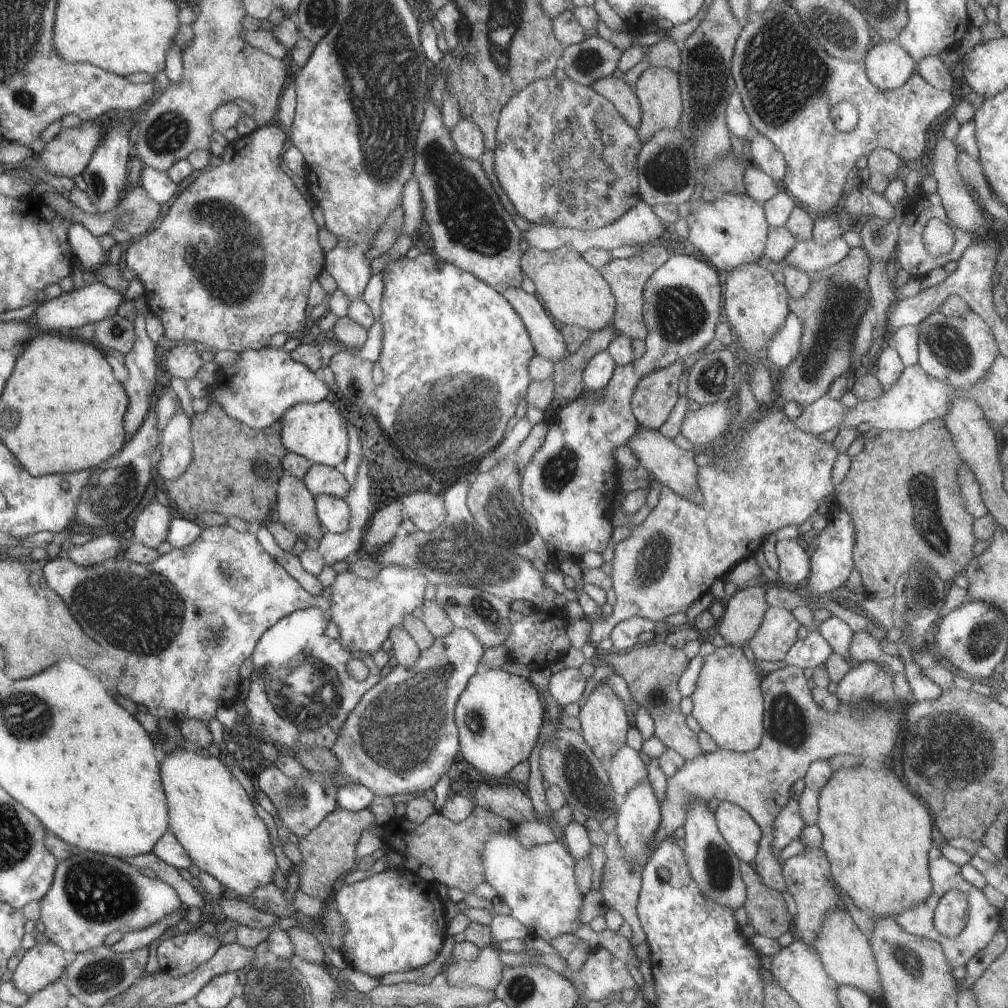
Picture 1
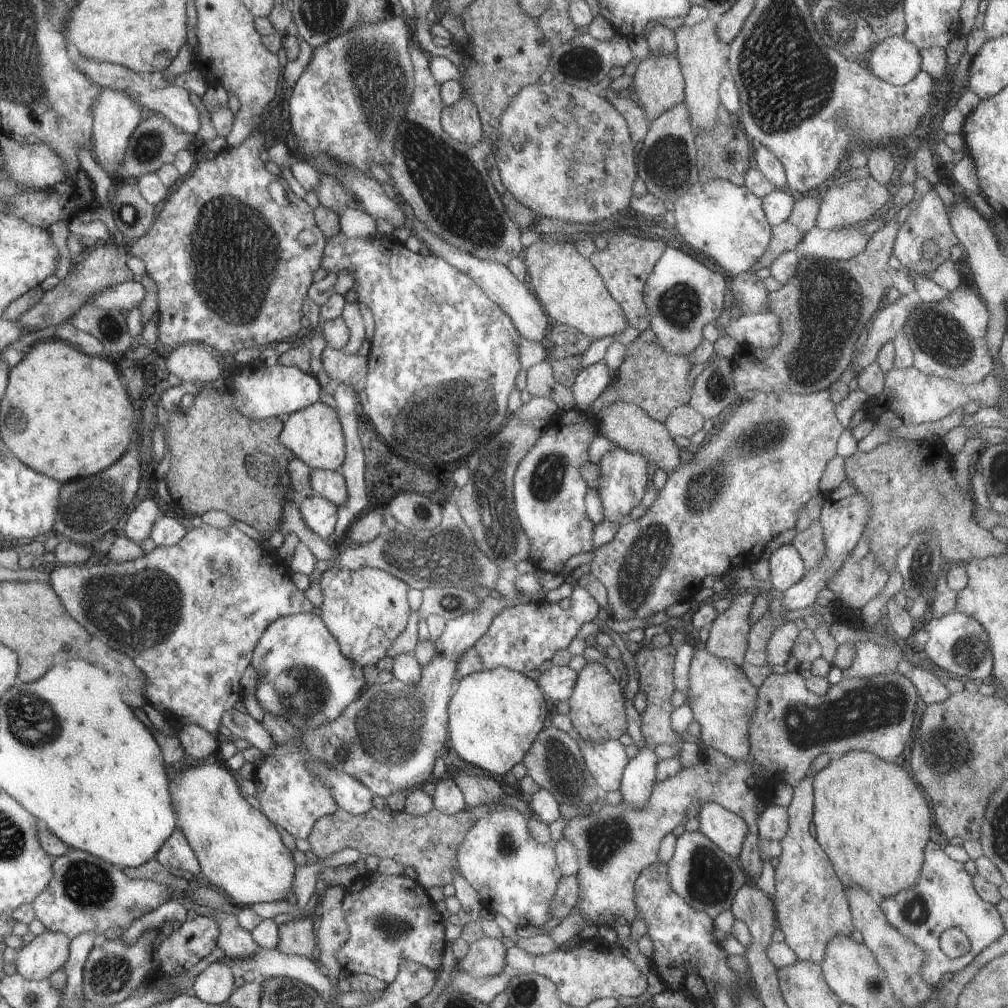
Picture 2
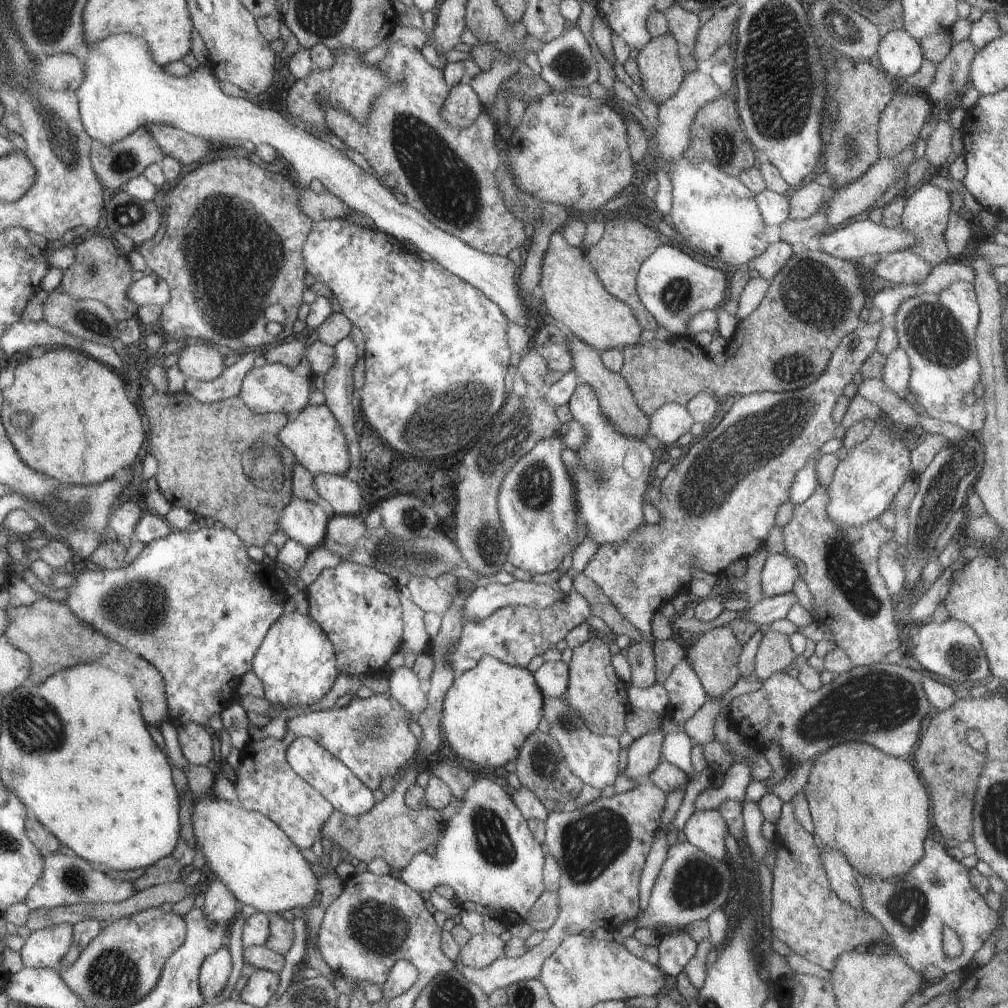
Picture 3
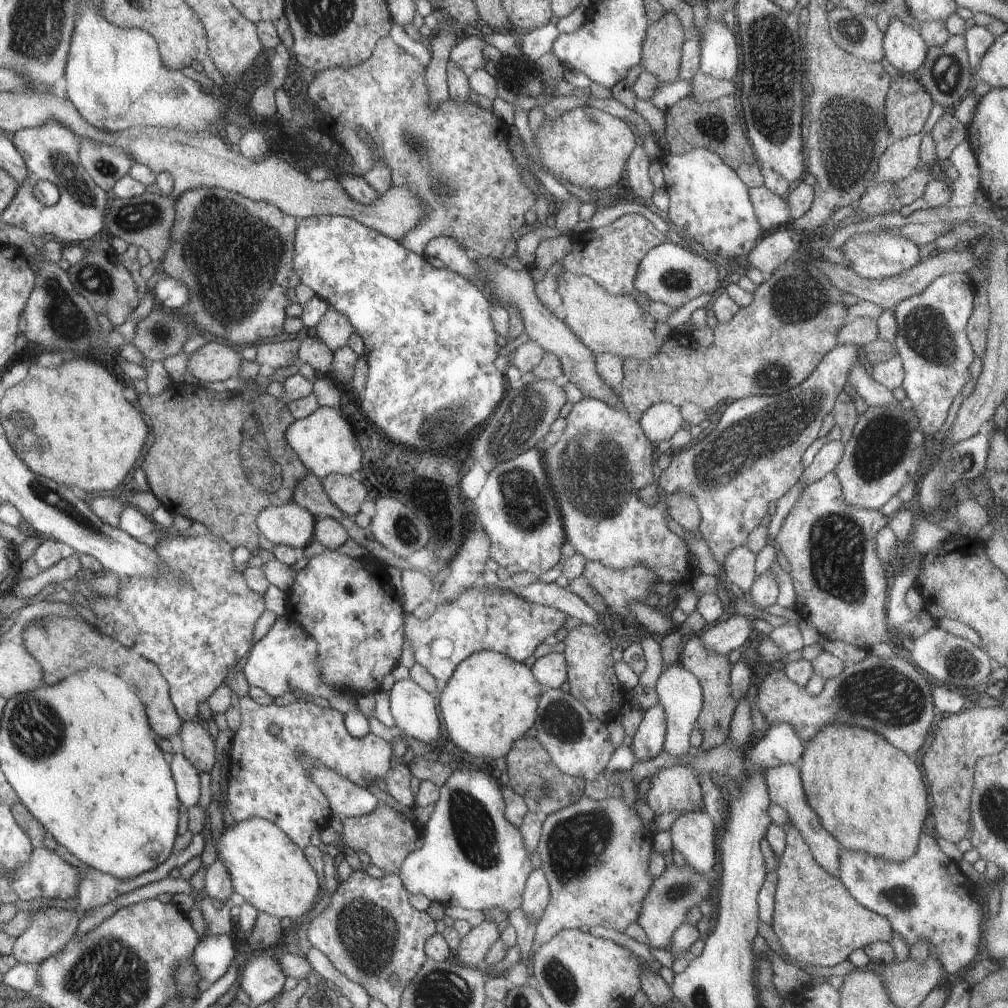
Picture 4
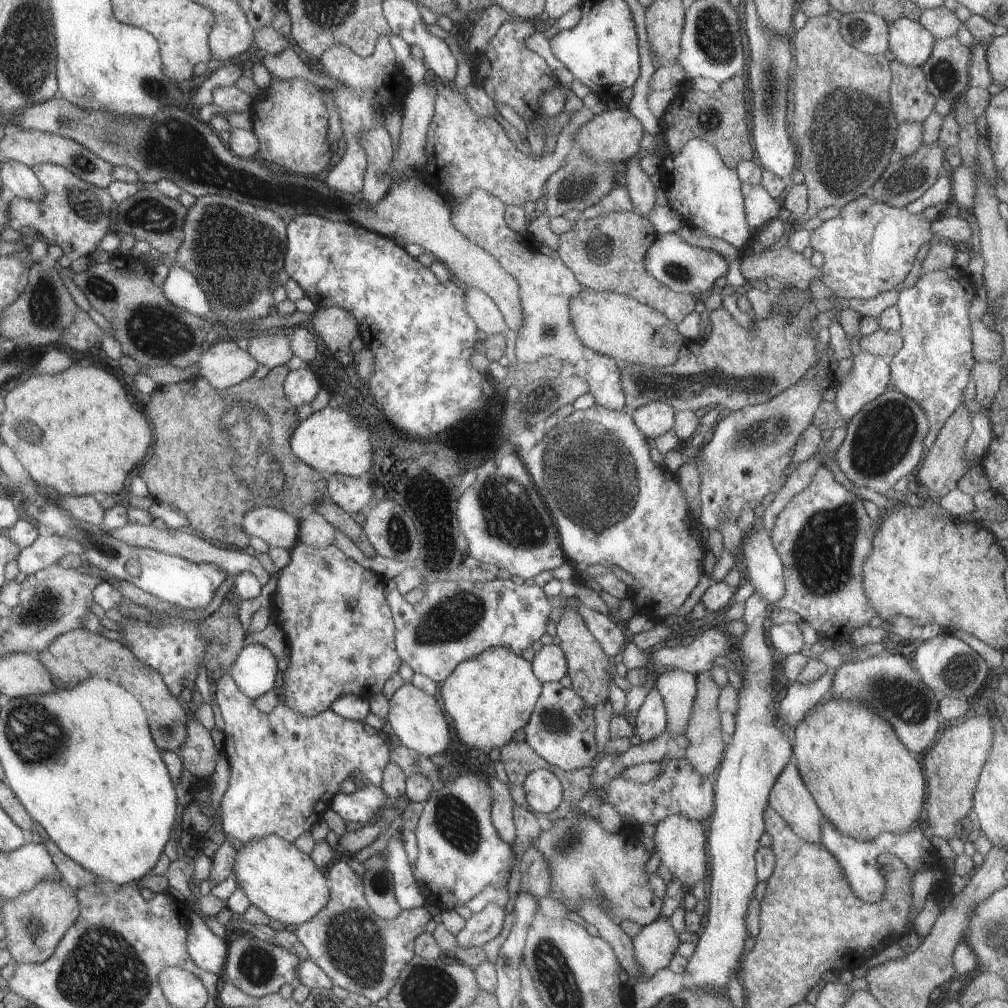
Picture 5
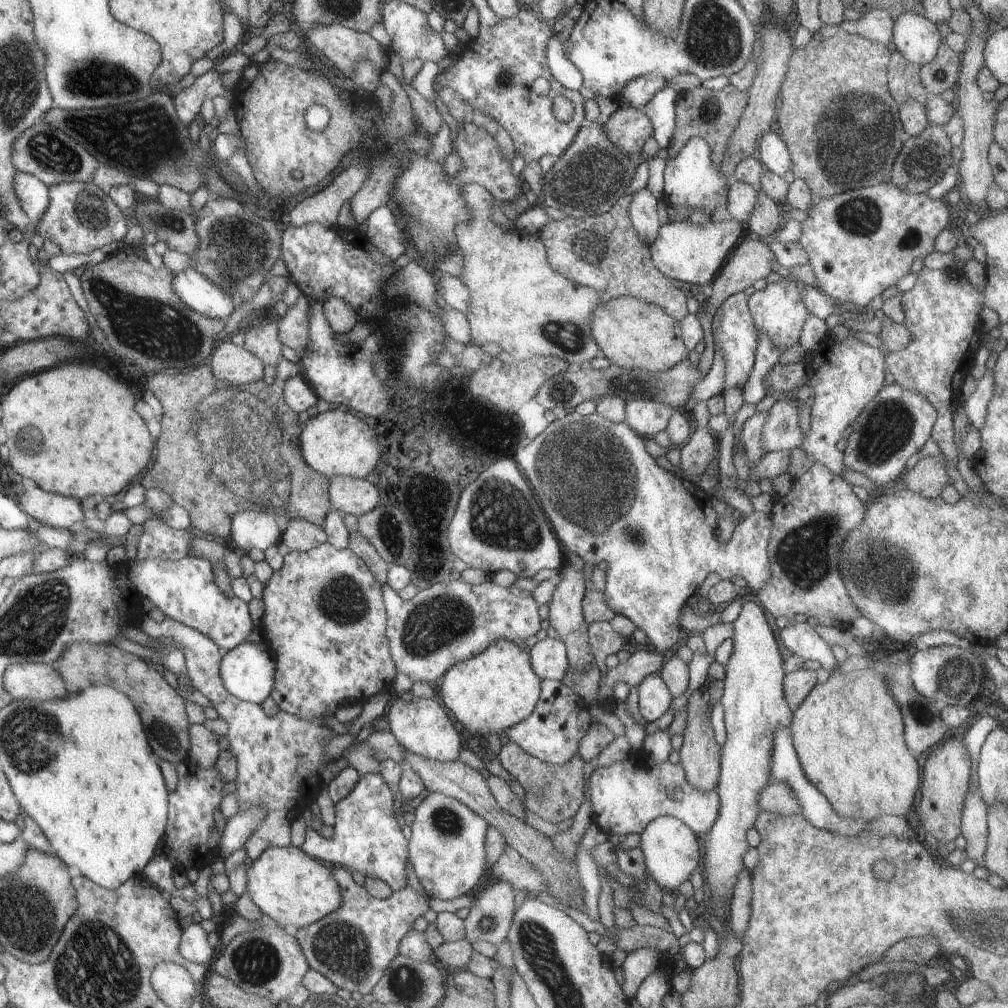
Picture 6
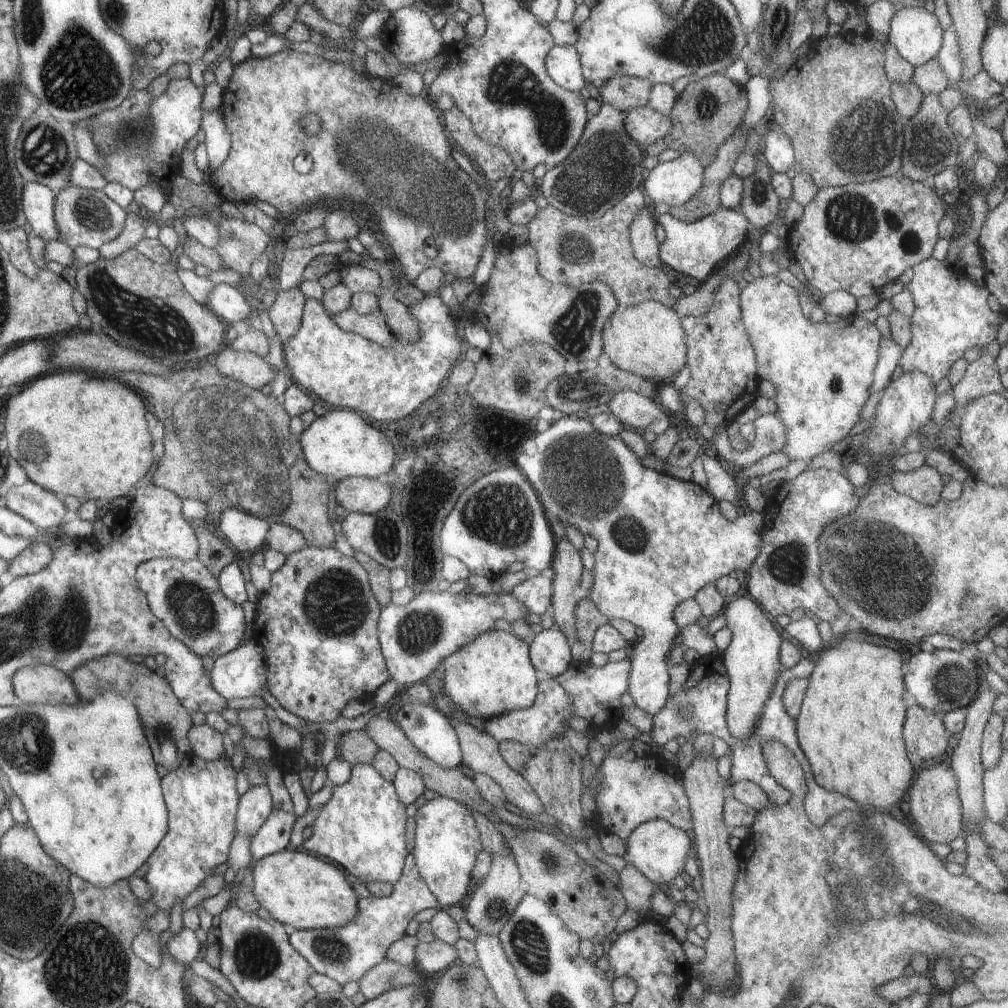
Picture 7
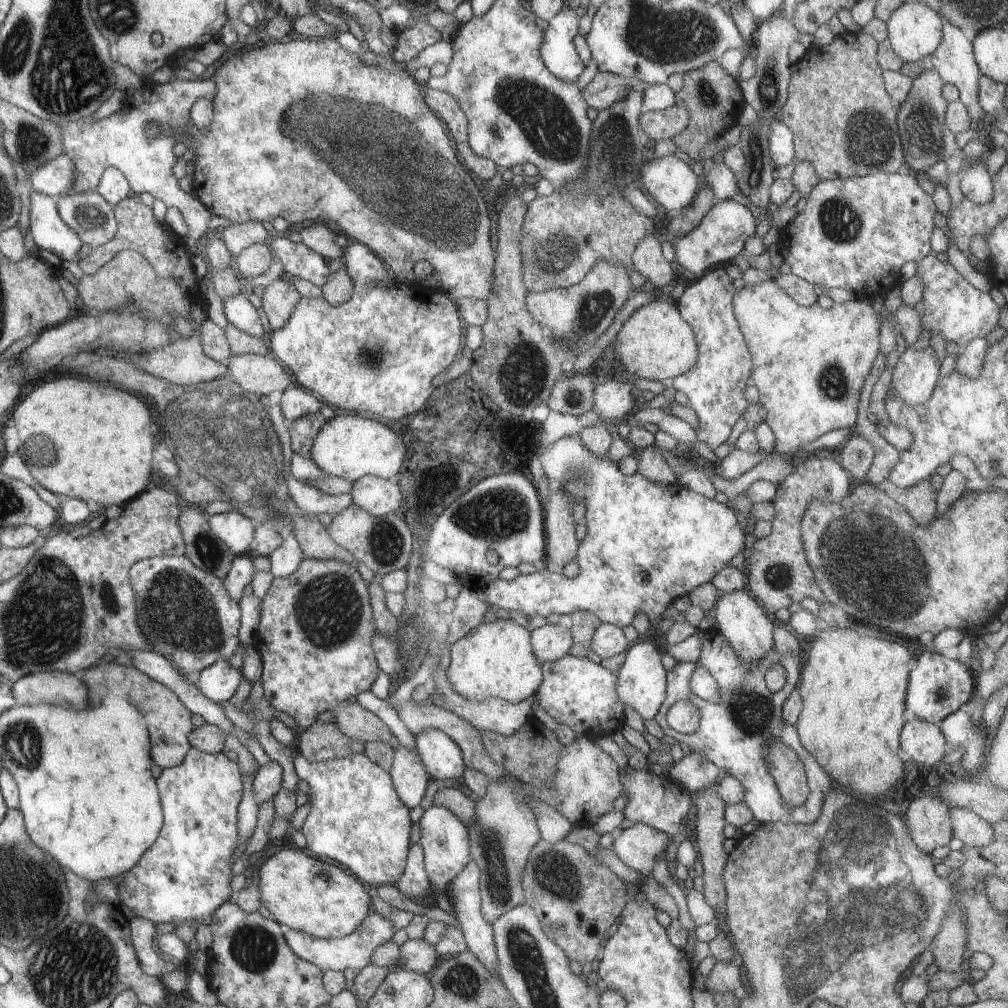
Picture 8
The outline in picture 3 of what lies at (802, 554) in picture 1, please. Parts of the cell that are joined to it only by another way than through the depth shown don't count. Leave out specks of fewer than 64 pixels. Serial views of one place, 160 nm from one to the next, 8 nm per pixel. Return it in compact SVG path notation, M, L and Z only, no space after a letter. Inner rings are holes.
M770 553L762 570L763 596L783 595L792 591L799 572L794 560L781 553Z

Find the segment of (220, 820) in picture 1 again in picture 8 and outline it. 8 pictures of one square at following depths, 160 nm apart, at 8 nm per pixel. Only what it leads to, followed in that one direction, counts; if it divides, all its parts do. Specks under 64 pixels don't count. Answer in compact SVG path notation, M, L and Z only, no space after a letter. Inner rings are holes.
M281 849L260 866L258 874L257 887L262 906L268 908L269 916L283 927L304 931L306 934L319 939L340 938L354 933L369 915L370 896L368 896L366 888L354 876L346 874L346 870L342 870L340 866L316 860L312 856L306 856L302 849Z

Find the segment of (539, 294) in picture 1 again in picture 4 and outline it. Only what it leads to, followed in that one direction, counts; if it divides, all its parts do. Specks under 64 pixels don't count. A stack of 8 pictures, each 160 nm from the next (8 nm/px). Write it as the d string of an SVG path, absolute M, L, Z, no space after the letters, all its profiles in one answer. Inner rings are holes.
M564 270L557 283L565 312L563 321L596 357L602 353L612 353L621 358L648 360L659 353L661 344L673 334L674 329L666 323L655 321L630 295L611 295L588 275L575 275Z

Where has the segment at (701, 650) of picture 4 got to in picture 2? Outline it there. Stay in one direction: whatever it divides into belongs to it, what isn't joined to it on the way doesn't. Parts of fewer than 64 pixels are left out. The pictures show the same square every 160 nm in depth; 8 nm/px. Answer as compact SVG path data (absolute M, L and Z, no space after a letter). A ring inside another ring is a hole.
M755 591L734 596L730 606L717 614L709 626L708 640L702 645L709 653L734 661L741 668L749 643L750 609L755 598Z

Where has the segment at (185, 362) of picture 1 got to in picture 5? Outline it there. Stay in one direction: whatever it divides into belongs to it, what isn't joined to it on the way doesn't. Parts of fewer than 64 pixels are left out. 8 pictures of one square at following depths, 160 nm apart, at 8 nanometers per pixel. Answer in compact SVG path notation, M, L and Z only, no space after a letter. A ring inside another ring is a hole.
M226 337L204 352L198 368L200 376L208 378L216 389L228 389L253 376L258 360L250 352L240 350L234 338Z

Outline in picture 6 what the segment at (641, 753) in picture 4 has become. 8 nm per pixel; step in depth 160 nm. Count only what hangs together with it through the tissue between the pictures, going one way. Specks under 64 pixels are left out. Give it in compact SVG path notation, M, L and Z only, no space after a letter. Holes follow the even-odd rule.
M658 672L644 678L639 685L639 710L646 723L661 718L671 708L673 696Z

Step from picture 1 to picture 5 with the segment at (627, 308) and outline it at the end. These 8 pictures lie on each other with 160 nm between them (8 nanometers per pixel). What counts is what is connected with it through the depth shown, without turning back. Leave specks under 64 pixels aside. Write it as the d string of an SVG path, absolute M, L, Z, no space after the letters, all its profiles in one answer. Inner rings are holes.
M612 212L596 218L579 217L574 226L558 235L560 247L557 252L562 263L576 276L586 289L598 292L619 293L634 298L640 304L650 306L678 325L697 304L690 294L674 292L660 284L644 266L644 258L652 242L656 241L656 230L647 217L633 212Z

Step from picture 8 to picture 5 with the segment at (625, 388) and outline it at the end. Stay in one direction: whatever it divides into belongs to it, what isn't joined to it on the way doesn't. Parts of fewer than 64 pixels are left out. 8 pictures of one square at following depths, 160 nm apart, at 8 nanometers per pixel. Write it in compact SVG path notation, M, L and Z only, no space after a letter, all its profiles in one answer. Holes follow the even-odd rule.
M655 402L630 412L634 423L648 441L673 429L675 411L664 402Z

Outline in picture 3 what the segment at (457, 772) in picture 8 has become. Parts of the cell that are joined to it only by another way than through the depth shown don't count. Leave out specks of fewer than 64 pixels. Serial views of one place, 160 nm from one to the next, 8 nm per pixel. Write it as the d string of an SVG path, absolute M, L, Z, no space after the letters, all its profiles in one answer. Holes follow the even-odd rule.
M403 665L387 674L390 684L389 693L416 720L428 704L427 695L420 690L420 678L410 668Z

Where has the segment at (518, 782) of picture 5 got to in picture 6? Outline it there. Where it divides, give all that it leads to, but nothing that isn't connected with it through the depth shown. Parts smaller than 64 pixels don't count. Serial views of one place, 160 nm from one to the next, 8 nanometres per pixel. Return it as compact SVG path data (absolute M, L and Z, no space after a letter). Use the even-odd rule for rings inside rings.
M510 741L500 748L497 759L500 760L500 764L510 774L512 780L519 782L526 791L525 808L544 821L557 824L575 817L580 806L588 803L585 761L579 754L572 756L568 762L564 762L562 765L552 765L527 754L520 746Z

